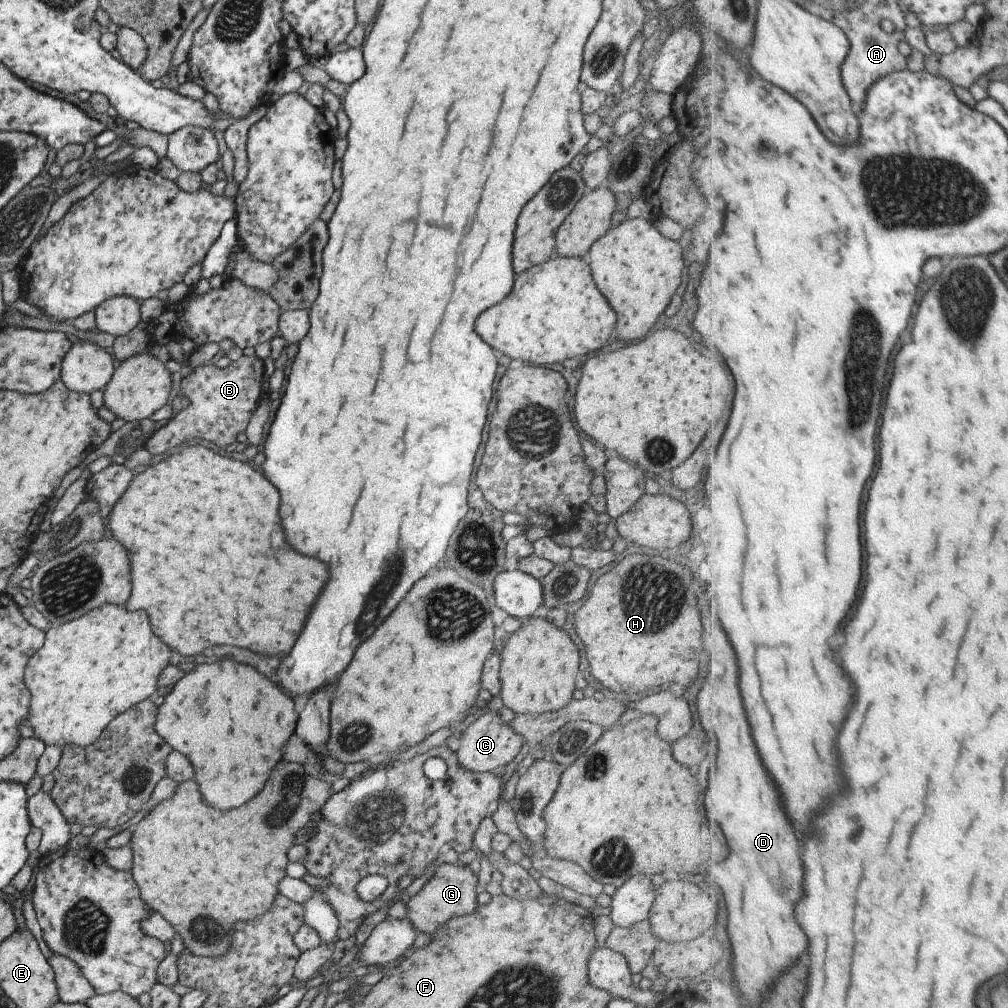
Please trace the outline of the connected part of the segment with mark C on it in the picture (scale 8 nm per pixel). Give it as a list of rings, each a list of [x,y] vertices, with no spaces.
[[[497,704],[487,705],[482,713],[475,718],[461,732],[456,741],[457,762],[468,771],[495,772],[497,769],[507,765],[521,750],[523,738],[520,733],[516,733],[509,725],[501,719],[497,712]]]

